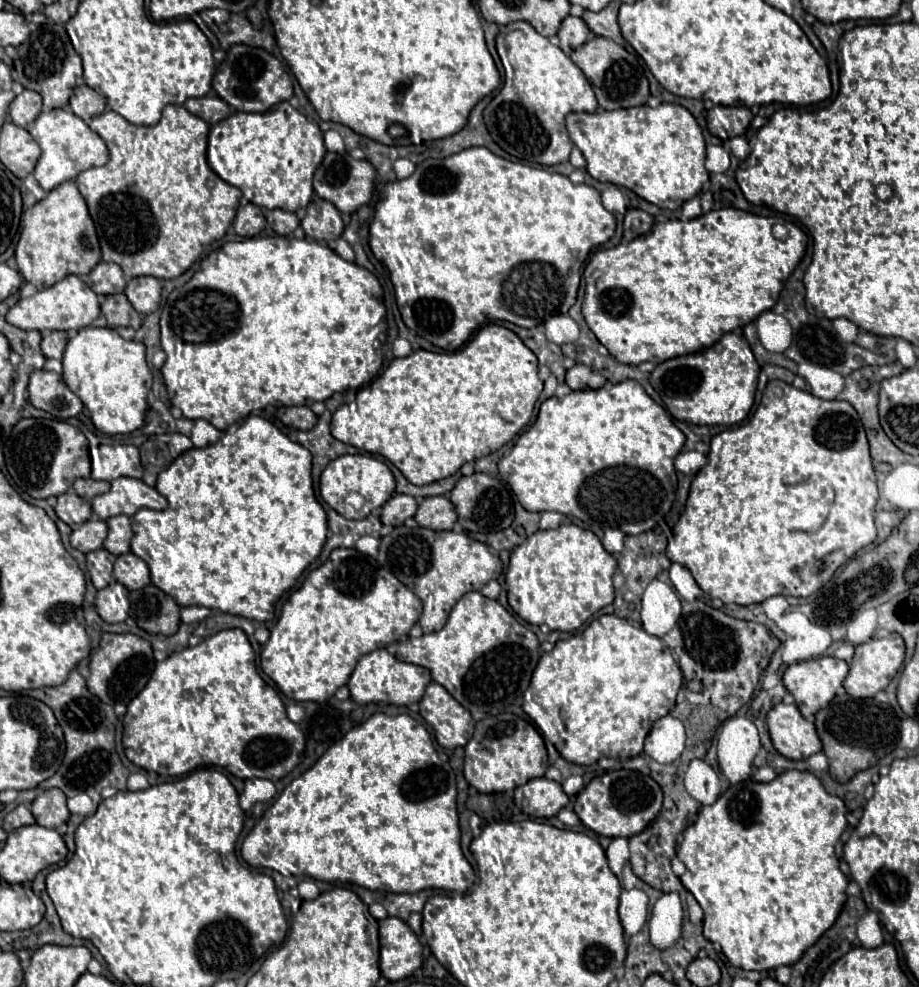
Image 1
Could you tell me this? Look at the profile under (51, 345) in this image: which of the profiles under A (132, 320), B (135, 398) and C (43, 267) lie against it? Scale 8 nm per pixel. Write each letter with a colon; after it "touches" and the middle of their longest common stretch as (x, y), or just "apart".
A: apart
B: touches (65, 347)
C: apart

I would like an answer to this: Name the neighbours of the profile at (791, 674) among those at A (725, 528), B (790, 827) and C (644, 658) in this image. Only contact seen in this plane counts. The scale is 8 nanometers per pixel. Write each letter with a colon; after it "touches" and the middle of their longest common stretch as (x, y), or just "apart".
A: apart
B: apart
C: apart

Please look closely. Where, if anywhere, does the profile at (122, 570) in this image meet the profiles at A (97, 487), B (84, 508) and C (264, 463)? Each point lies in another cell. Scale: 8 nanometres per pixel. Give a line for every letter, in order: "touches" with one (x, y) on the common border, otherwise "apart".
A: apart
B: apart
C: touches (145, 563)

